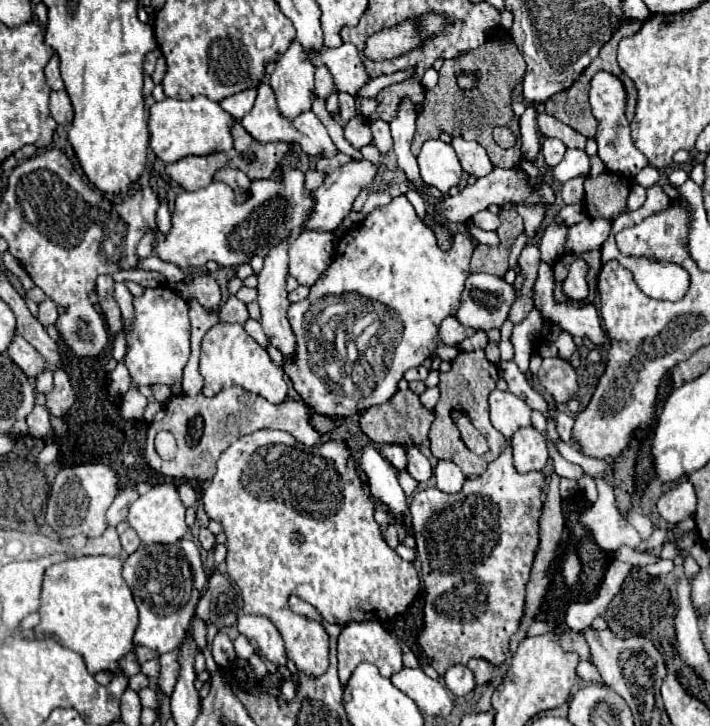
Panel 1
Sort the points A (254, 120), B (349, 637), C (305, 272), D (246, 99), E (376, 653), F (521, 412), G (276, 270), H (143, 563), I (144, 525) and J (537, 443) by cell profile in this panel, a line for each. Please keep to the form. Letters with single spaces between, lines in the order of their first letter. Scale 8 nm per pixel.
A
B E
C
D
F
G
H
I
J

